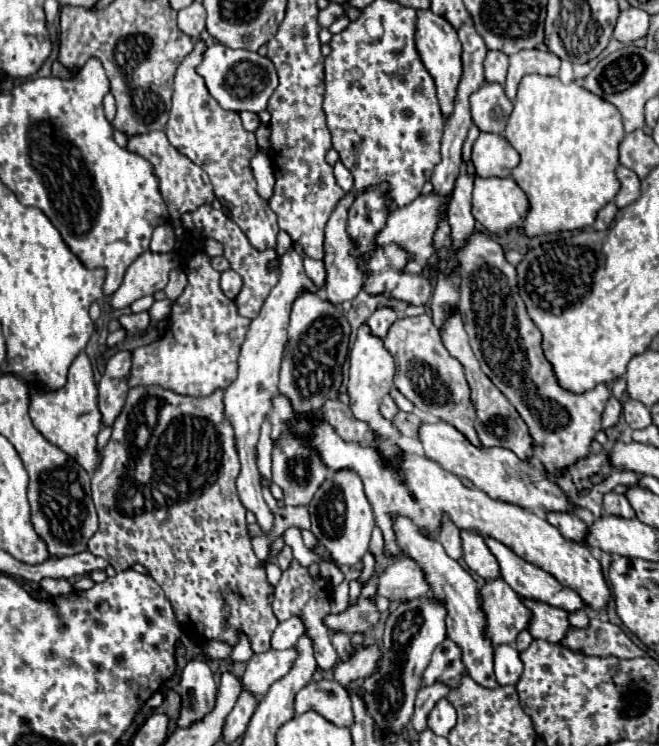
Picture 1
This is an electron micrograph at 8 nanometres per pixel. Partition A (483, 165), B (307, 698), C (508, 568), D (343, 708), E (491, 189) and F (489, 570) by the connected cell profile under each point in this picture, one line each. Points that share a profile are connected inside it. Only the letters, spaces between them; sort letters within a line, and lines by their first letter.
A
B D
C
E
F

